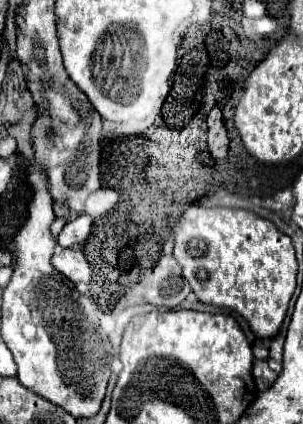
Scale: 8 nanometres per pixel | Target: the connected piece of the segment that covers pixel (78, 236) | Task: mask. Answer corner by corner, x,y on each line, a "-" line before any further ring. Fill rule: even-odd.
78,214
66,222
62,232
58,234
58,244
62,248
72,248
74,244
82,242
88,238
92,226
92,218
88,214

